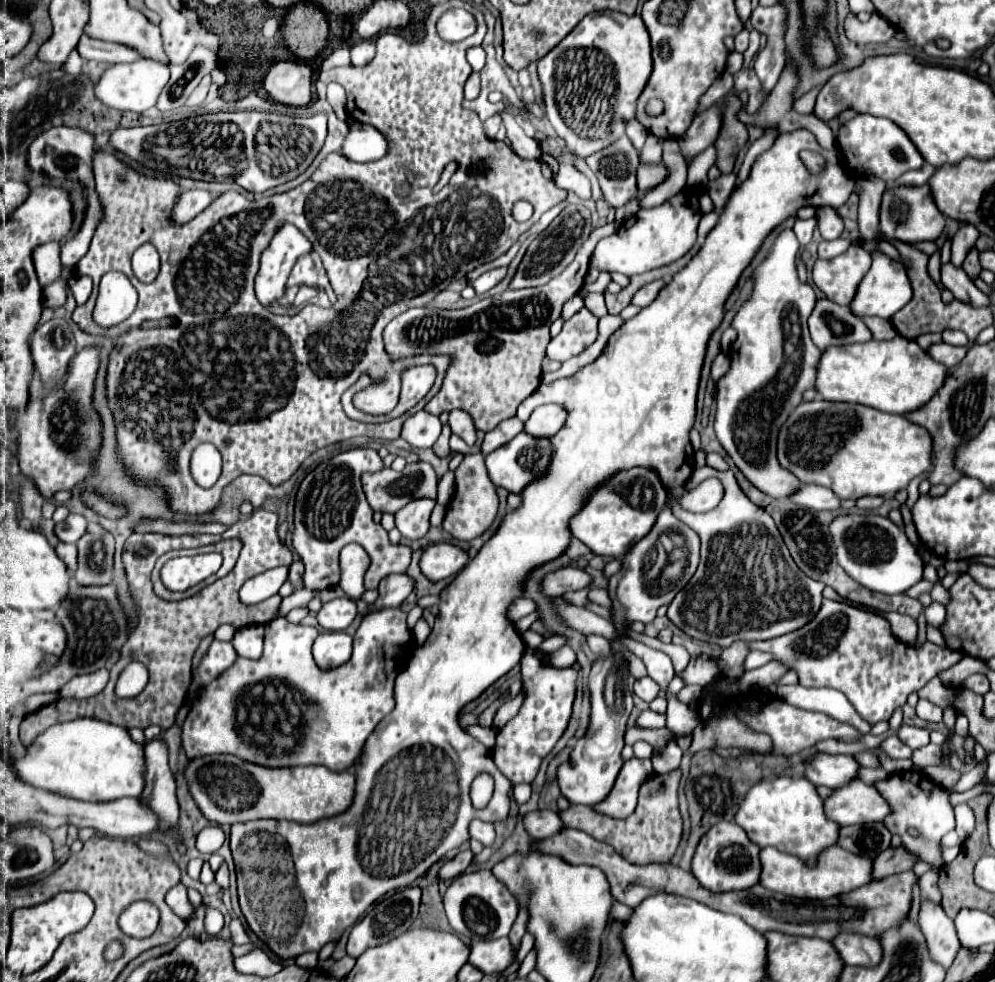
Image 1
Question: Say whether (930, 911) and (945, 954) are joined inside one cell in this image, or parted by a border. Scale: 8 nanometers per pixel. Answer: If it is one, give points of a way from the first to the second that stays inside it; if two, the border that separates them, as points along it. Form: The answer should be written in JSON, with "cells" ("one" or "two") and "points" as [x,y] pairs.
{"cells":"one","points":[[942,953]]}

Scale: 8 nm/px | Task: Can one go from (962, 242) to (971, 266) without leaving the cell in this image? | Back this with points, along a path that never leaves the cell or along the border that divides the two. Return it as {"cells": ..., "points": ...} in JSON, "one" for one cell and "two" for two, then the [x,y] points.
{"cells":"two","points":[[961,267],[963,265],[963,262],[965,261],[965,258],[967,257],[967,254],[969,254],[969,252],[975,246]]}

